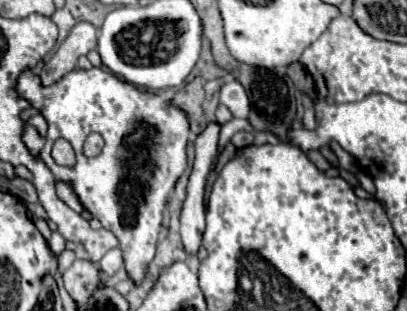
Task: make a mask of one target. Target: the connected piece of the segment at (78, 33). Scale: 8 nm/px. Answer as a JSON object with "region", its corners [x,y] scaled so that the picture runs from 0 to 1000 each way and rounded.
{"region":[[[192,74],[177,87],[162,132],[128,177],[128,190],[108,209],[98,254],[108,280],[143,267],[162,235],[187,222],[187,196],[197,177],[236,158],[236,87],[221,74]]]}

